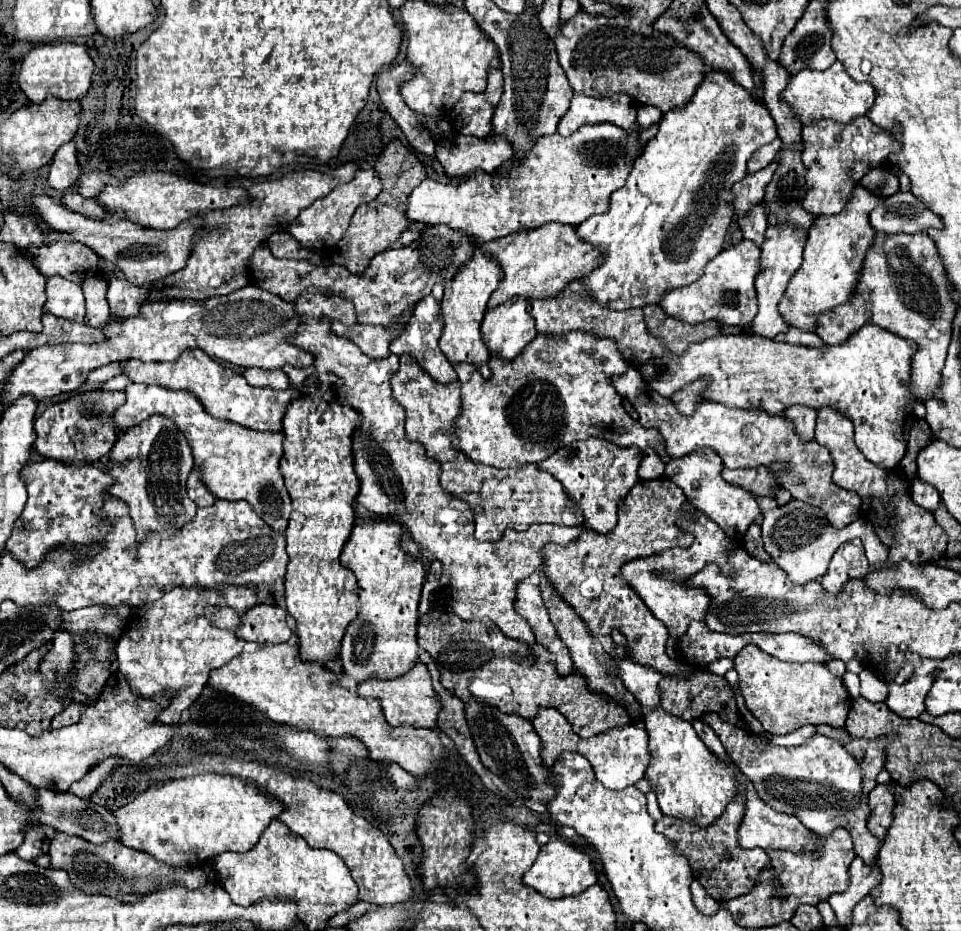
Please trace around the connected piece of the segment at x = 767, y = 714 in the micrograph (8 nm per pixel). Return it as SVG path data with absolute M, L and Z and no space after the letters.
M744 646L734 658L734 668L748 710L770 734L788 734L804 724L844 726L852 700L848 700L846 688L842 690L842 680L830 674L824 664L785 662L764 654L756 646Z

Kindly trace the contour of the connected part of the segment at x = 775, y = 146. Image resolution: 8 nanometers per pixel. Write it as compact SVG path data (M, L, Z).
M776 138L774 142L758 148L758 150L752 154L752 158L748 160L748 174L754 174L754 172L766 168L768 164L772 164L774 156L776 156L778 150L780 150L780 144L782 144L782 142Z

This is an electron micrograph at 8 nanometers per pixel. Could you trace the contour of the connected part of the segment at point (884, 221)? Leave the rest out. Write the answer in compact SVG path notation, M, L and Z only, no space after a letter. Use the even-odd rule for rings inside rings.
M896 192L870 212L870 226L886 234L916 234L938 224L942 224L942 220L938 220L930 208L918 204L912 192Z

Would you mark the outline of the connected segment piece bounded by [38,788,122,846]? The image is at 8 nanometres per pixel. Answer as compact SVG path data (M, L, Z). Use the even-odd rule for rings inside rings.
M38 788L38 792L42 792L42 820L46 820L46 824L56 828L58 832L82 836L82 838L90 840L96 846L102 846L108 840L122 842L118 838L120 828L118 828L116 816L108 808L98 806L98 804L94 804L90 800L78 800L76 796L70 796L70 794L64 794L64 792L52 792L52 790L46 790L46 788L44 790Z

